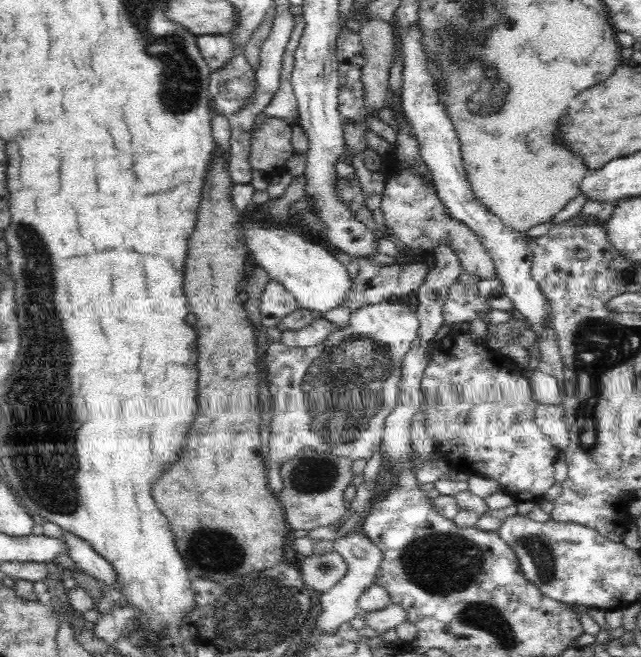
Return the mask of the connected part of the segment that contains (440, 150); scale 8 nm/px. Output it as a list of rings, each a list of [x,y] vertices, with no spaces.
[[[393,22],[393,29],[394,32],[401,32],[399,37],[402,39],[402,53],[404,53],[403,110],[420,145],[422,159],[426,161],[426,165],[432,171],[437,197],[451,218],[461,222],[478,237],[478,241],[494,261],[497,278],[502,287],[500,294],[510,298],[513,313],[523,320],[534,334],[540,336],[550,324],[550,311],[546,307],[547,300],[538,283],[531,277],[533,254],[529,247],[530,238],[526,233],[515,231],[506,226],[474,194],[472,185],[466,176],[458,135],[450,117],[446,114],[444,105],[440,104],[438,92],[433,86],[428,62],[425,61],[426,56],[421,51],[422,36],[418,24],[410,31],[398,31],[397,24]]]

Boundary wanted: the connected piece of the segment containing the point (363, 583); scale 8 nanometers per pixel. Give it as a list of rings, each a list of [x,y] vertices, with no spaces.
[[[360,530],[356,531],[352,536],[339,537],[333,540],[333,548],[344,557],[344,561],[348,563],[348,573],[345,578],[342,578],[341,582],[338,582],[331,590],[321,593],[319,597],[321,612],[316,617],[317,624],[310,634],[309,638],[315,638],[322,631],[328,631],[328,633],[336,633],[337,626],[340,623],[348,622],[353,618],[357,612],[360,612],[357,603],[357,596],[364,591],[368,586],[373,585],[374,574],[379,570],[378,565],[382,556],[380,552],[373,544],[367,541],[367,538]]]

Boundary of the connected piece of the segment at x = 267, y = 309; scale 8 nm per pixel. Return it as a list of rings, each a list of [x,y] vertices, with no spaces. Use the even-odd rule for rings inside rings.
[[[270,279],[261,293],[261,319],[263,325],[274,327],[284,316],[297,308],[296,299],[282,283]]]

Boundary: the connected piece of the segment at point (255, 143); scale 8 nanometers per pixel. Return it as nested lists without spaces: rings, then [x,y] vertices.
[[[265,118],[252,136],[250,165],[253,170],[263,170],[270,177],[283,172],[291,155],[296,154],[292,147],[291,124],[281,118]]]

